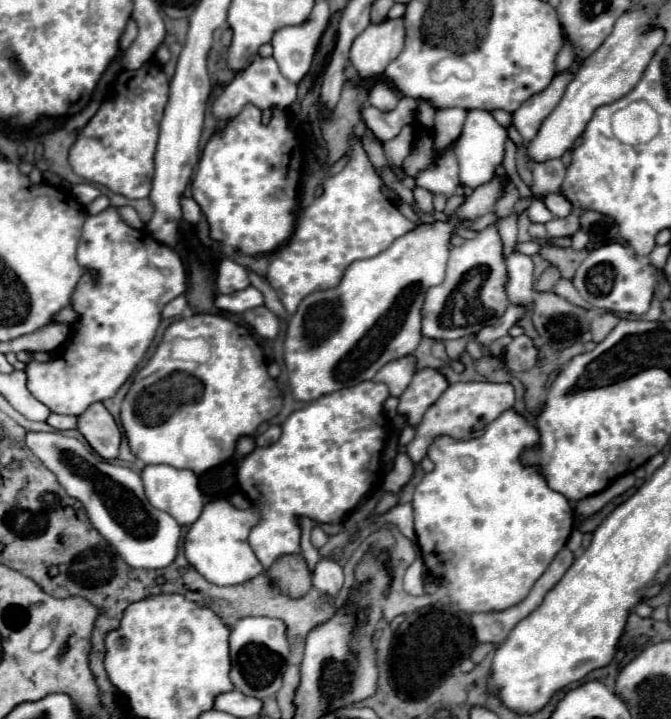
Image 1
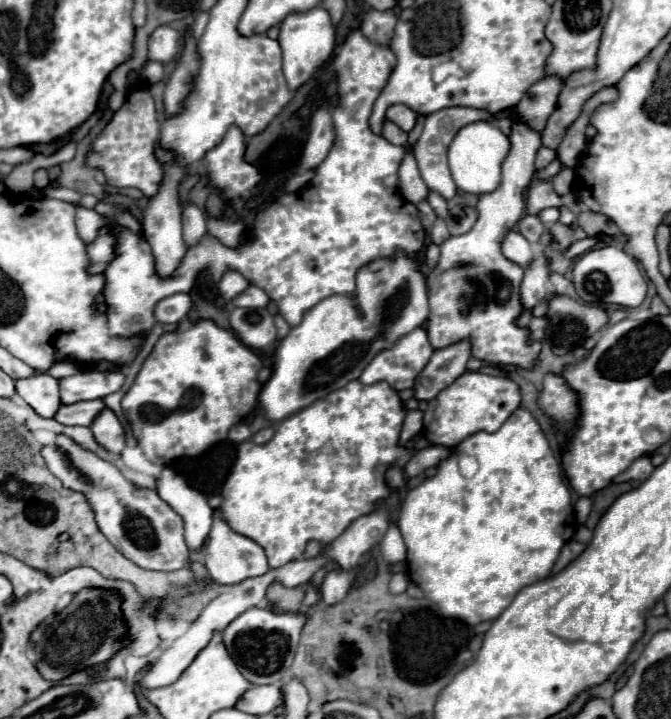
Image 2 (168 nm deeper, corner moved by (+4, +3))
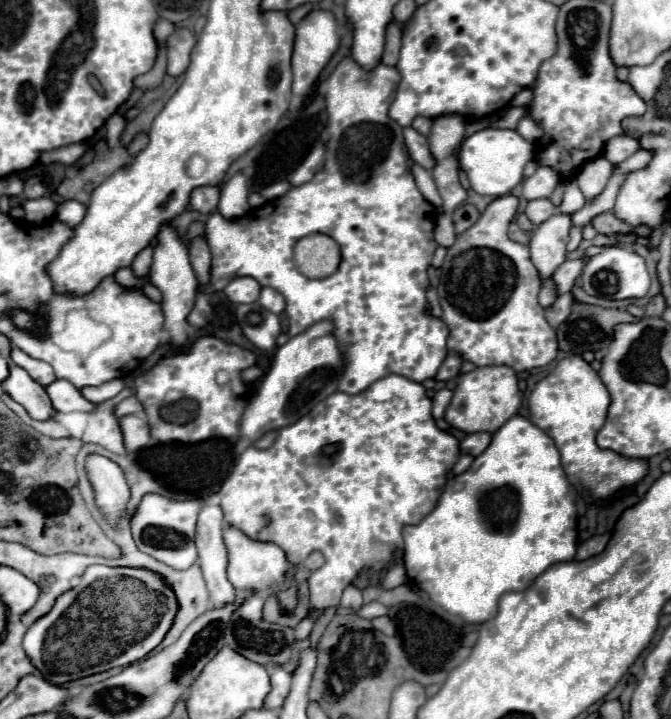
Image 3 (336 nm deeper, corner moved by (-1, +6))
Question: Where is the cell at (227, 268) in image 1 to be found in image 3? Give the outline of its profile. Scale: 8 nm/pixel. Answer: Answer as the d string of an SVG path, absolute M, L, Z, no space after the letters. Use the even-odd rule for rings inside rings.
M242 276L242 278L234 278L224 288L224 294L234 304L250 304L250 302L256 302L258 300L260 290L262 290L262 286L254 278Z

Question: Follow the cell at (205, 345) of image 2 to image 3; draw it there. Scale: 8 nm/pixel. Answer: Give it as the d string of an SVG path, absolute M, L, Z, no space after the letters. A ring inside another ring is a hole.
M214 336L196 340L178 356L160 360L146 376L136 380L136 398L148 416L152 438L162 442L202 442L210 438L238 438L238 416L246 408L248 390L240 380L240 372L254 366L256 358L250 350L226 344ZM226 372L228 380L218 382L218 374Z

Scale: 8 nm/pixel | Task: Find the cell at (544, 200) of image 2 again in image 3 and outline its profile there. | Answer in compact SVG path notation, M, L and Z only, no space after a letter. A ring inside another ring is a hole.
M546 198L530 200L530 202L528 202L528 206L526 206L526 210L524 210L524 214L530 218L530 222L532 222L534 226L542 224L544 220L548 220L554 212L556 212L554 204L552 204L550 200L546 200Z

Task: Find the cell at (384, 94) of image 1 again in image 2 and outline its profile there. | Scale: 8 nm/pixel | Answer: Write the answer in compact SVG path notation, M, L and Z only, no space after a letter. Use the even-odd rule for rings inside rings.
M391 105L387 109L387 119L397 123L403 131L411 131L413 125L415 125L417 115L409 107L405 107L405 105Z

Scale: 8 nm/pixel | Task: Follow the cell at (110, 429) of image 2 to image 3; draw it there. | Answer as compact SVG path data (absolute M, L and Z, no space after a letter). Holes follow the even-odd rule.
M130 414L130 416L120 418L120 424L122 424L122 434L124 434L124 444L130 452L134 452L142 446L148 446L152 442L150 428L144 418Z

